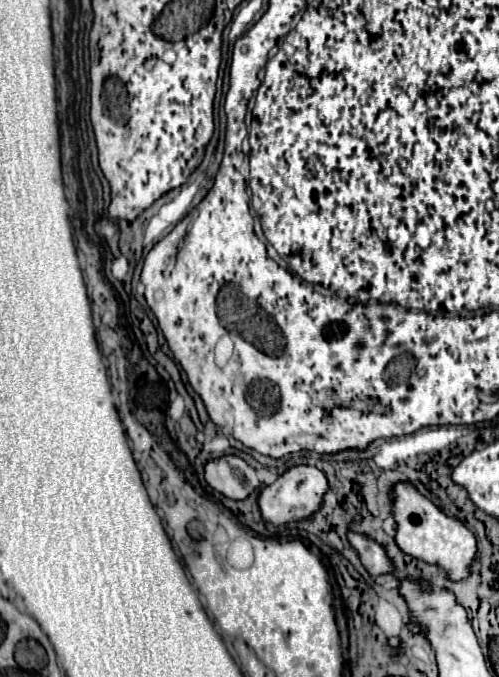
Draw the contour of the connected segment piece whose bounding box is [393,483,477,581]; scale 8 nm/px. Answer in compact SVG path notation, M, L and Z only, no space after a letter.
M399 483L393 491L393 519L397 521L395 541L407 555L437 565L445 571L445 577L451 581L461 581L471 575L471 565L475 563L477 539L475 535L457 519L447 517L431 499L423 497L411 483Z

